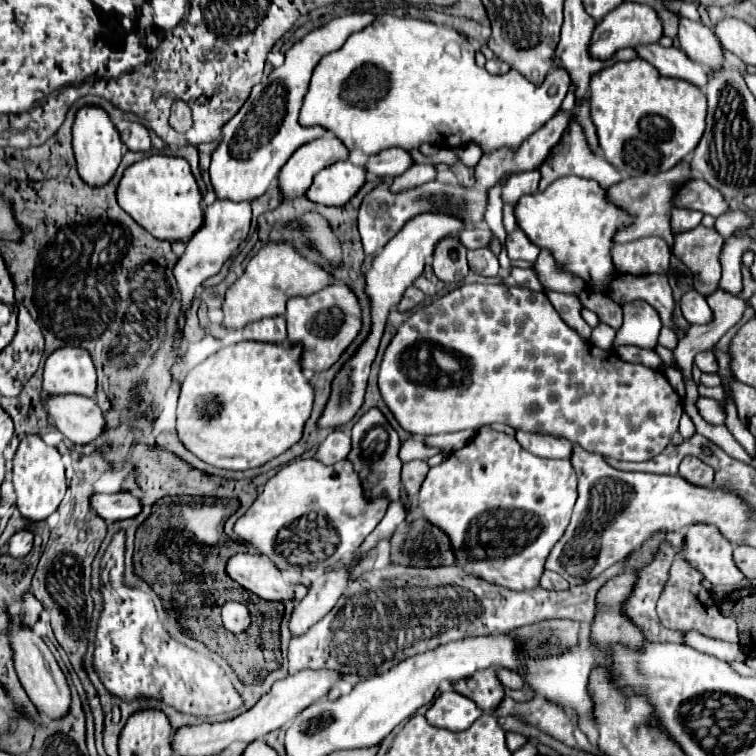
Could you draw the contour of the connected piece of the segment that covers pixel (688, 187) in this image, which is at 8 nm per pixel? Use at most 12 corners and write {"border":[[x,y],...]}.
{"border":[[701,178],[673,196],[675,208],[721,216],[727,200]]}

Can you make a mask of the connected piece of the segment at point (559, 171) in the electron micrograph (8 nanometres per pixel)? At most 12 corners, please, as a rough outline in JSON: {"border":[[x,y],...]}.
{"border":[[571,116],[559,144],[541,164],[538,191],[557,178],[591,178],[609,188],[621,180],[589,148]]}

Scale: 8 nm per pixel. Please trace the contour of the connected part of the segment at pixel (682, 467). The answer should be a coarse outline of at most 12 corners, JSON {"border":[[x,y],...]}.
{"border":[[683,458],[679,476],[695,486],[713,484],[713,468],[699,458]]}

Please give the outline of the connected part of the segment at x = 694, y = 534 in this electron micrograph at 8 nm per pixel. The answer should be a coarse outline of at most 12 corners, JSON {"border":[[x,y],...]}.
{"border":[[691,524],[685,558],[713,586],[737,586],[731,542],[711,524]]}

